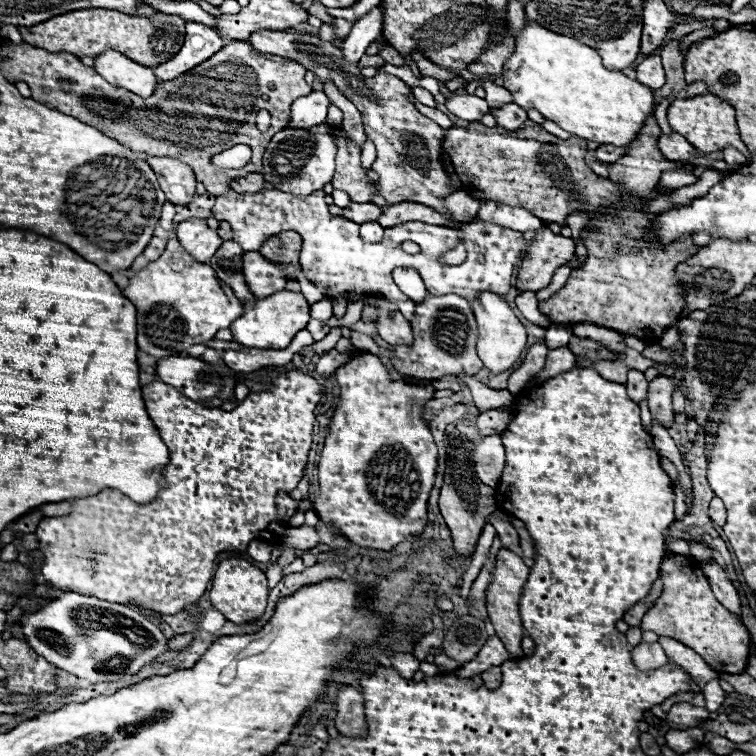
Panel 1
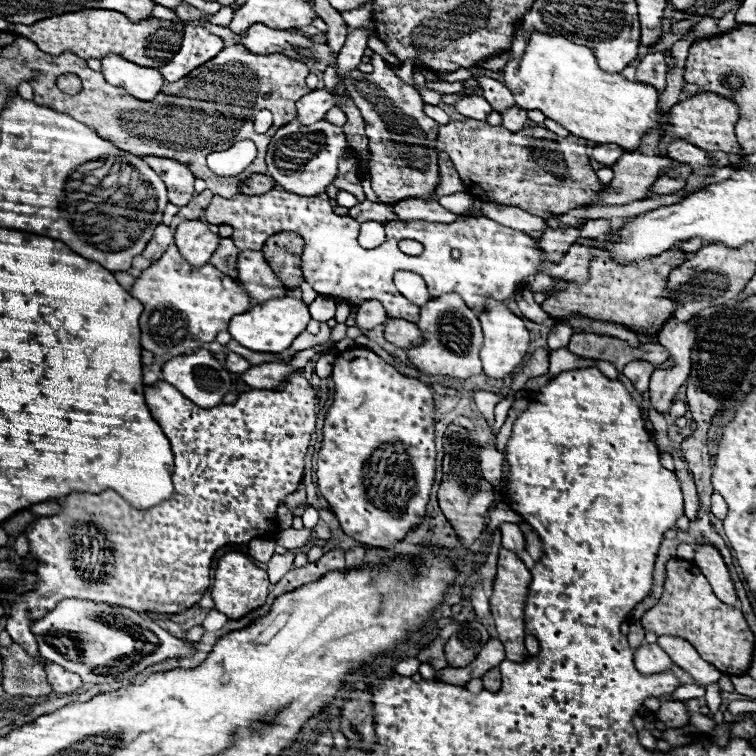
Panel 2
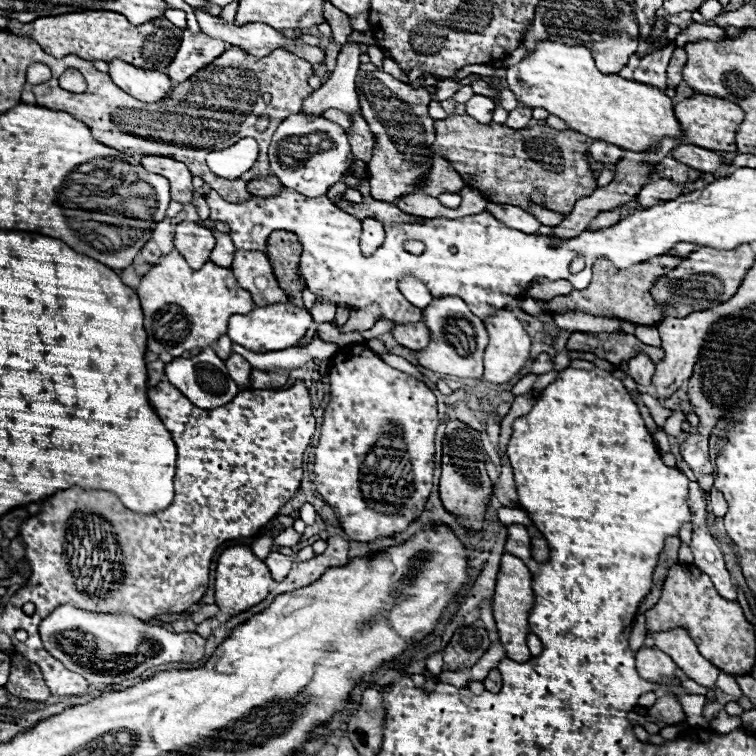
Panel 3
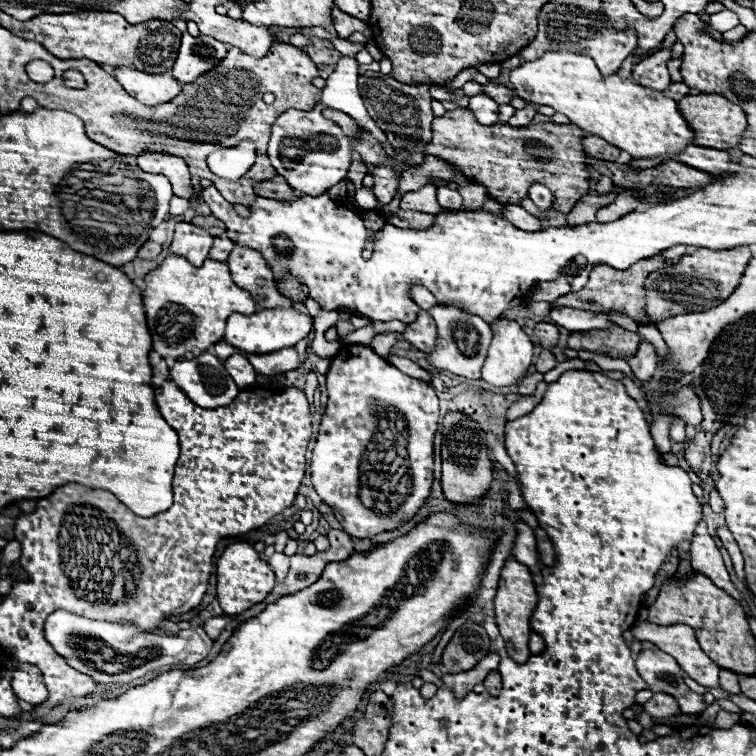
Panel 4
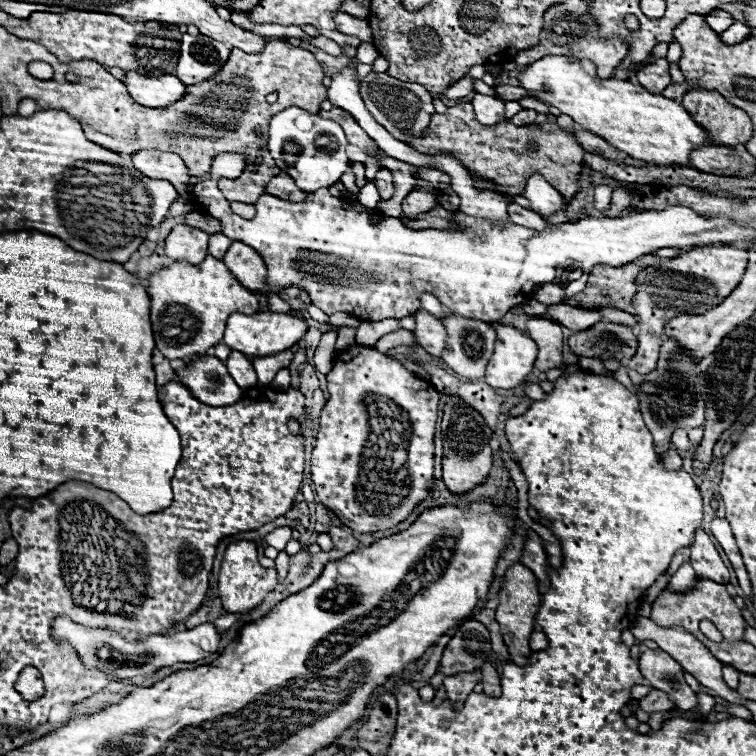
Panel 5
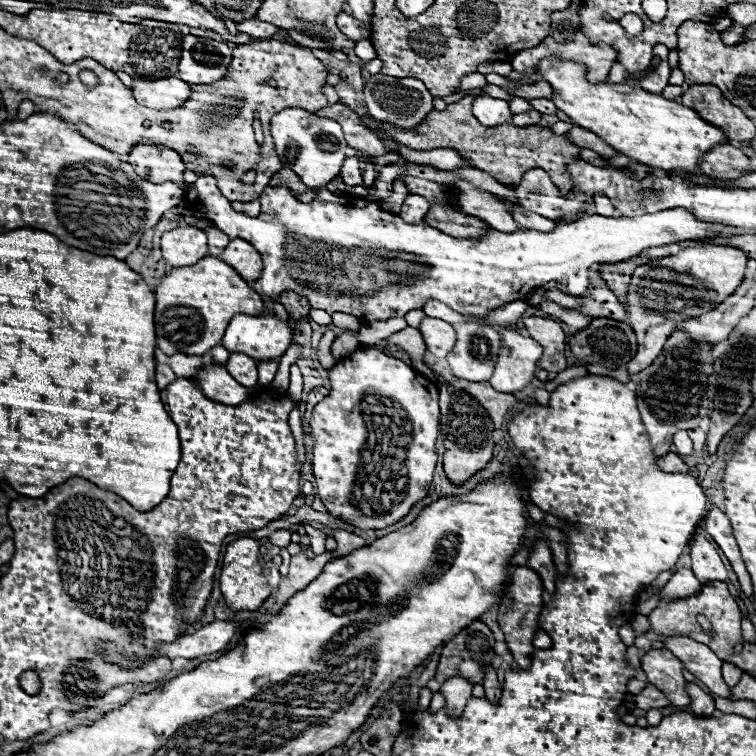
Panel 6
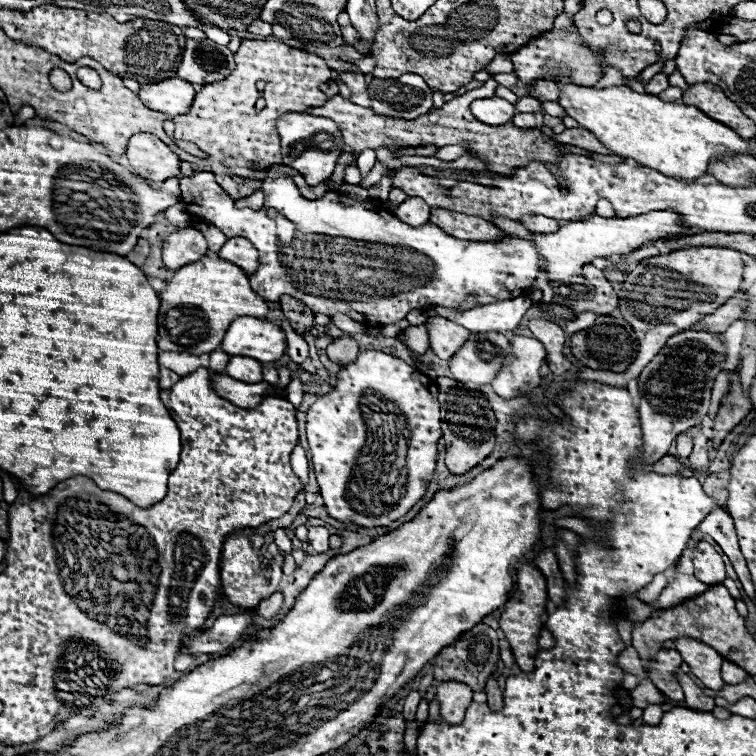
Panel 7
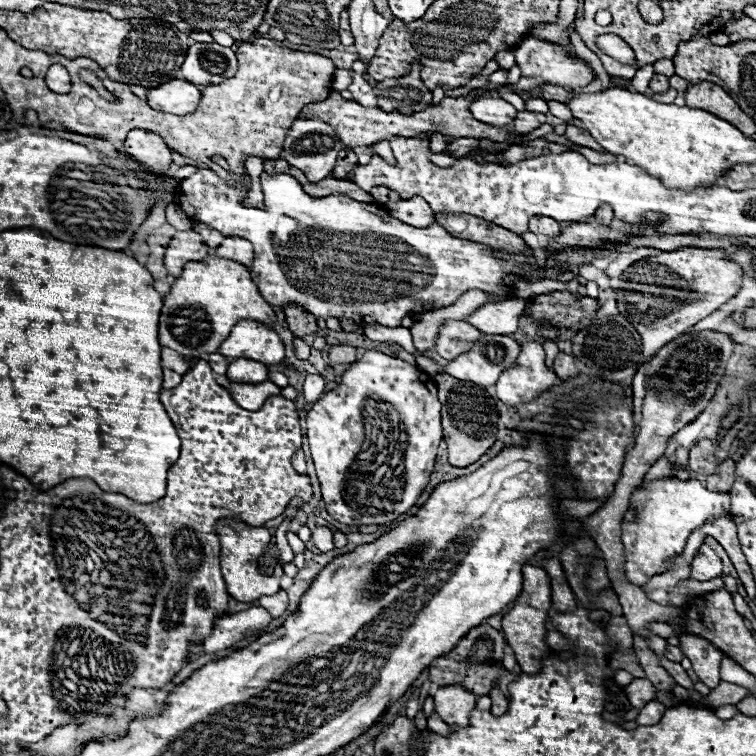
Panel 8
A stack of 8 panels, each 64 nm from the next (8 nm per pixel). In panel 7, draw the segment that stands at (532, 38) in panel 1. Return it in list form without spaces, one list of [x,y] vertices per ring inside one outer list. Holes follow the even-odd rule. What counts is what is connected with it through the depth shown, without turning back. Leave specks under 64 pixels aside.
[[[560,68],[552,80],[560,88],[558,104],[580,124],[580,128],[590,130],[614,154],[634,158],[638,164],[662,172],[664,176],[682,182],[696,182],[706,174],[712,156],[724,158],[730,154],[748,154],[746,140],[694,106],[664,102],[652,94],[638,94],[628,86],[610,86],[600,90],[578,86],[568,80],[568,68]]]

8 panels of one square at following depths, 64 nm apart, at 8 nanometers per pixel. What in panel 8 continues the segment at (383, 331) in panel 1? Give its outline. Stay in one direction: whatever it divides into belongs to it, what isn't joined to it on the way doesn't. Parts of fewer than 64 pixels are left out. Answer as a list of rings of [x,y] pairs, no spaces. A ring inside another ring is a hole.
[[[448,320],[448,324],[440,326],[438,340],[436,340],[436,352],[446,360],[454,360],[458,354],[468,352],[468,348],[472,348],[472,344],[480,336],[482,332],[478,332],[464,320]]]

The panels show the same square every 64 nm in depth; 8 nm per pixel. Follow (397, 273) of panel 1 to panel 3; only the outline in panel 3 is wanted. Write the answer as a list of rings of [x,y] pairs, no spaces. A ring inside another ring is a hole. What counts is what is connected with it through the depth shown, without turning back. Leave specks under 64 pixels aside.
[[[400,278],[400,292],[412,302],[416,304],[418,308],[426,308],[434,298],[432,294],[428,292],[426,284],[420,282],[420,280],[414,280],[414,278]]]

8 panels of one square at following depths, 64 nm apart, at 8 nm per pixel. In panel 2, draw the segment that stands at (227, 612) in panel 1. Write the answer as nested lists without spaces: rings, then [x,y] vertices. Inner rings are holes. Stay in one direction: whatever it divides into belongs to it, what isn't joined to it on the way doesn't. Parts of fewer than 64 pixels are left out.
[[[230,552],[218,560],[218,568],[214,574],[214,584],[212,584],[212,600],[216,604],[216,610],[226,614],[232,620],[238,620],[240,616],[246,616],[248,612],[264,606],[266,596],[268,596],[268,574],[266,570],[258,568],[248,554],[242,552]]]

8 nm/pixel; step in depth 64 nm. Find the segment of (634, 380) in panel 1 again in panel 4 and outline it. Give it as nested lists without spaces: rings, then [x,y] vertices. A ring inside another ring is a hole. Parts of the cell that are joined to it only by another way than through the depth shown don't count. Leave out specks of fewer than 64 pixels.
[[[646,340],[640,342],[636,356],[632,356],[628,362],[630,362],[634,376],[642,382],[648,382],[656,374],[656,368],[658,368],[658,356],[654,352],[654,346],[648,344]]]

